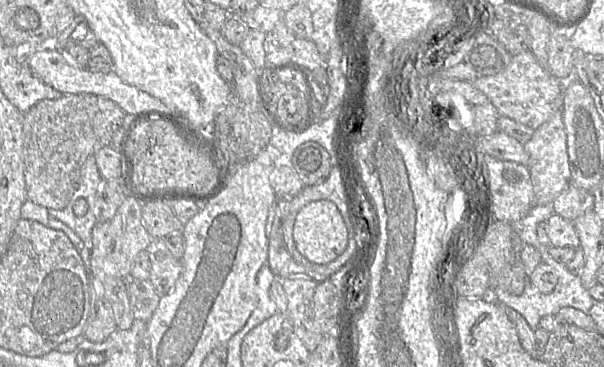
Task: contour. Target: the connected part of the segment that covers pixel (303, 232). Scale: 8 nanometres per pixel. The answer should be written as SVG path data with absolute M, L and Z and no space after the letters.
M317 200L305 205L298 212L293 227L293 239L296 248L307 260L327 264L345 251L349 234L337 206L329 200Z

